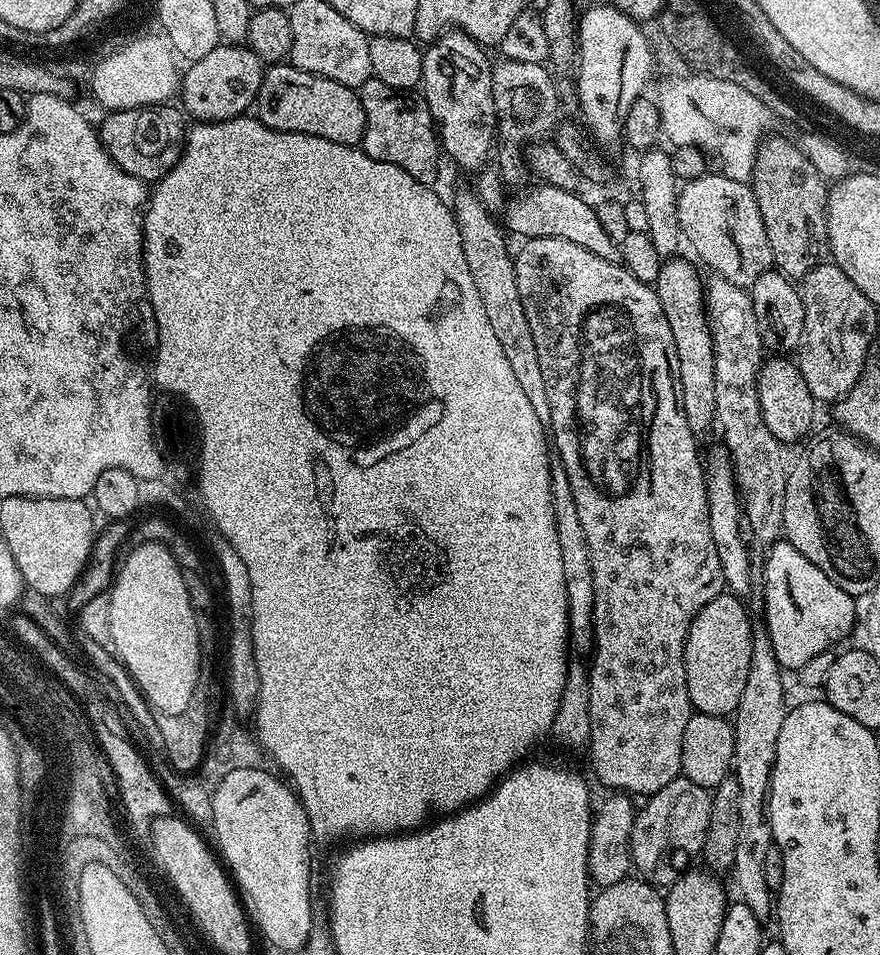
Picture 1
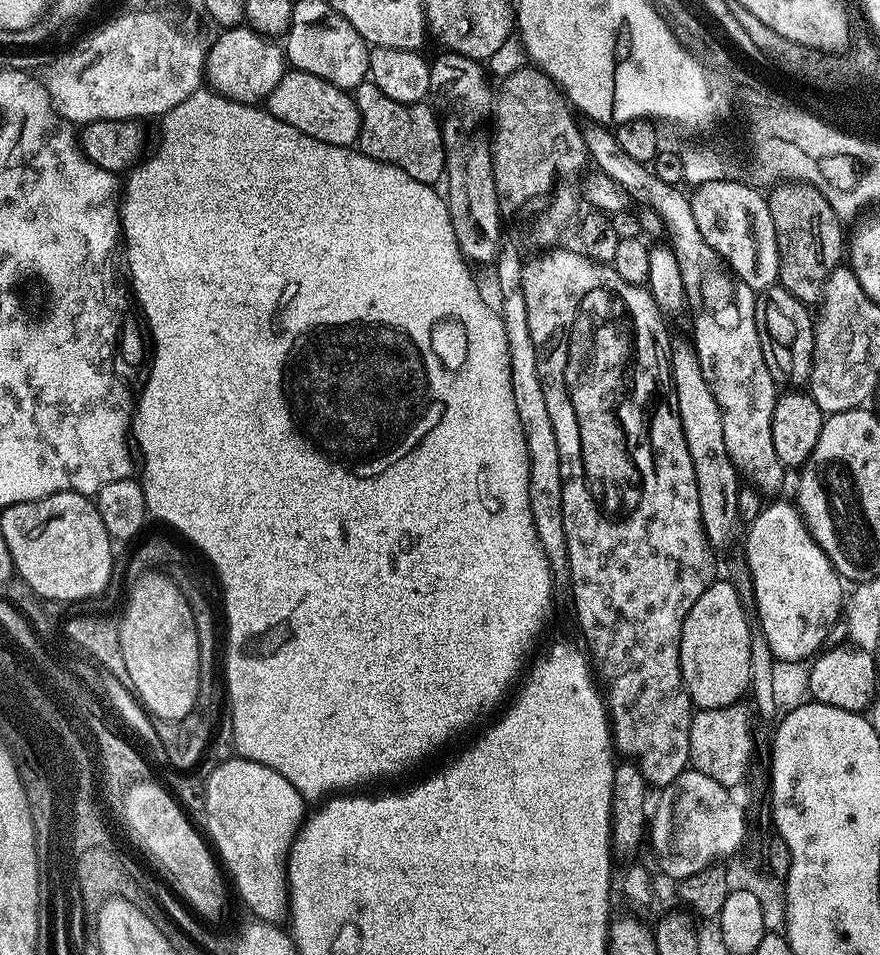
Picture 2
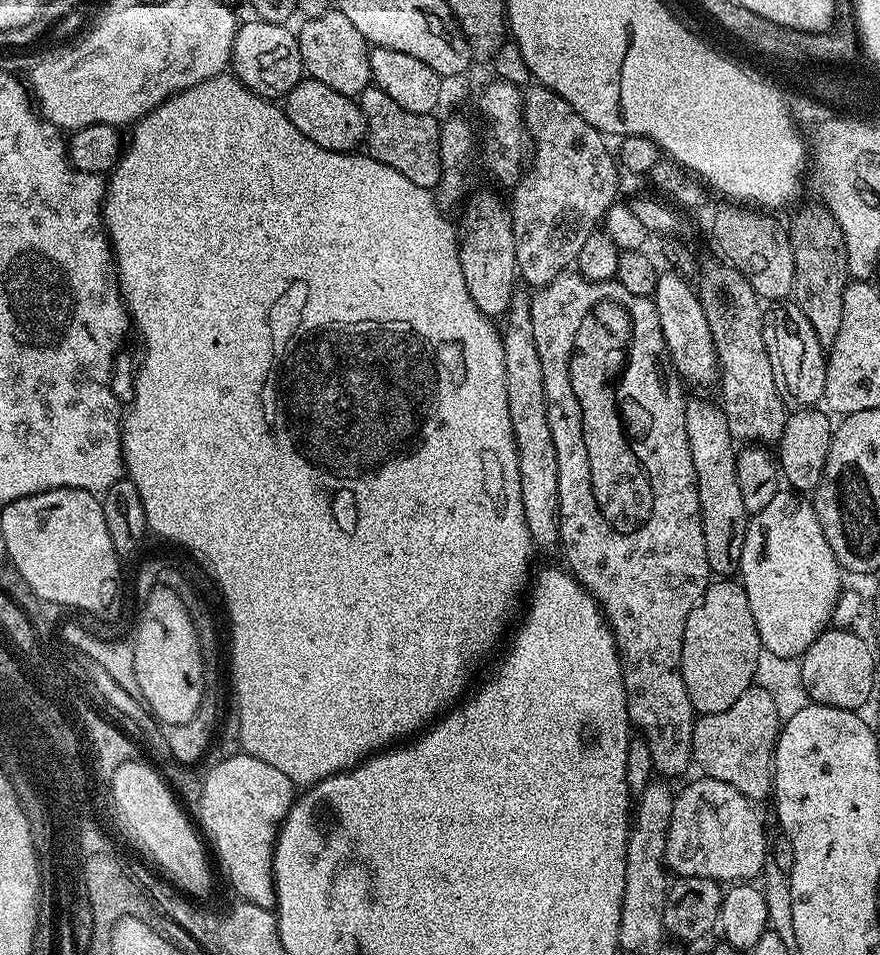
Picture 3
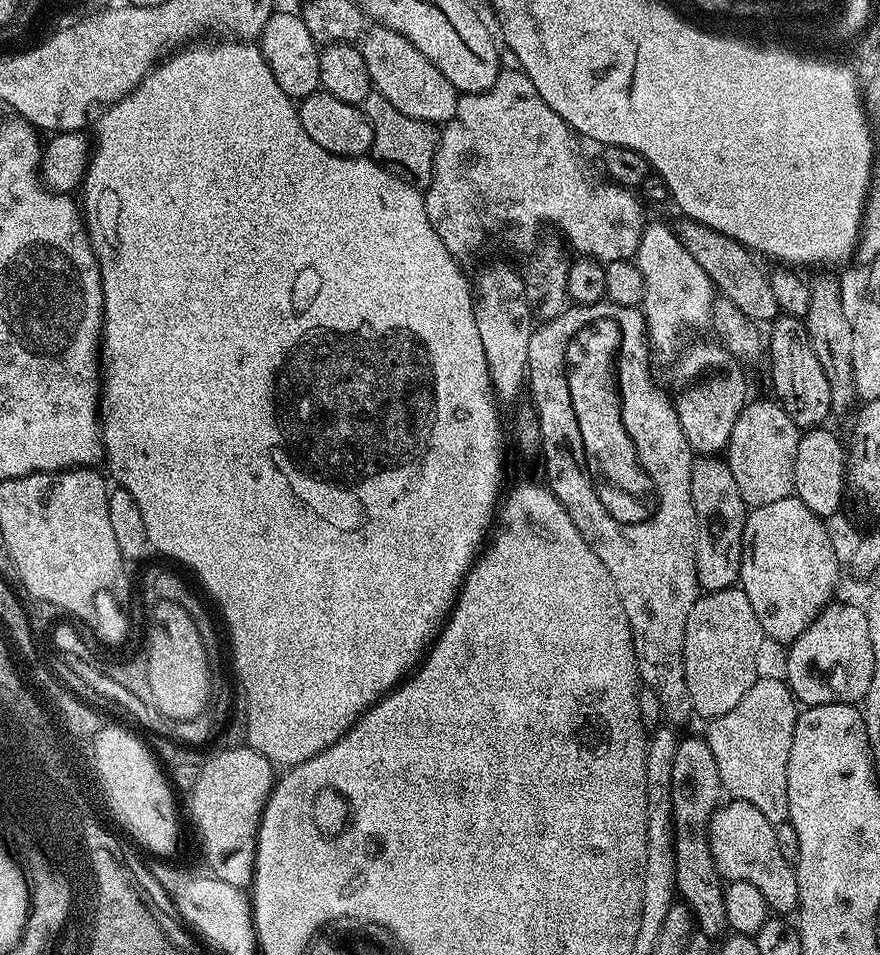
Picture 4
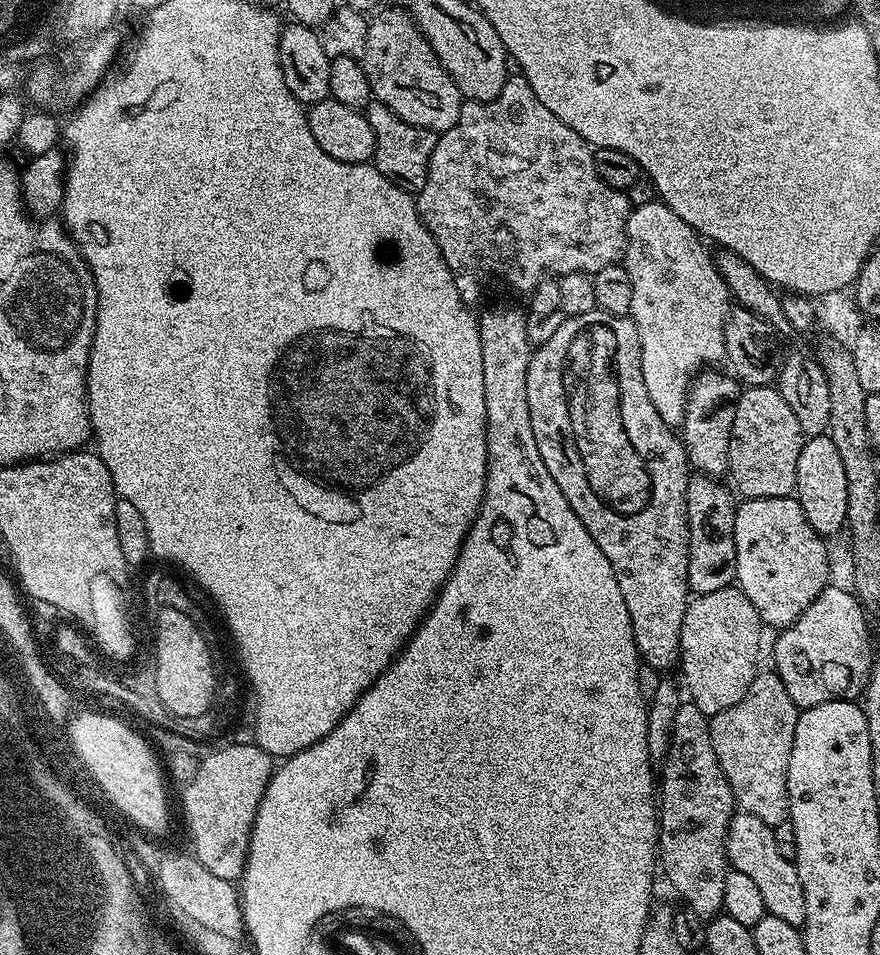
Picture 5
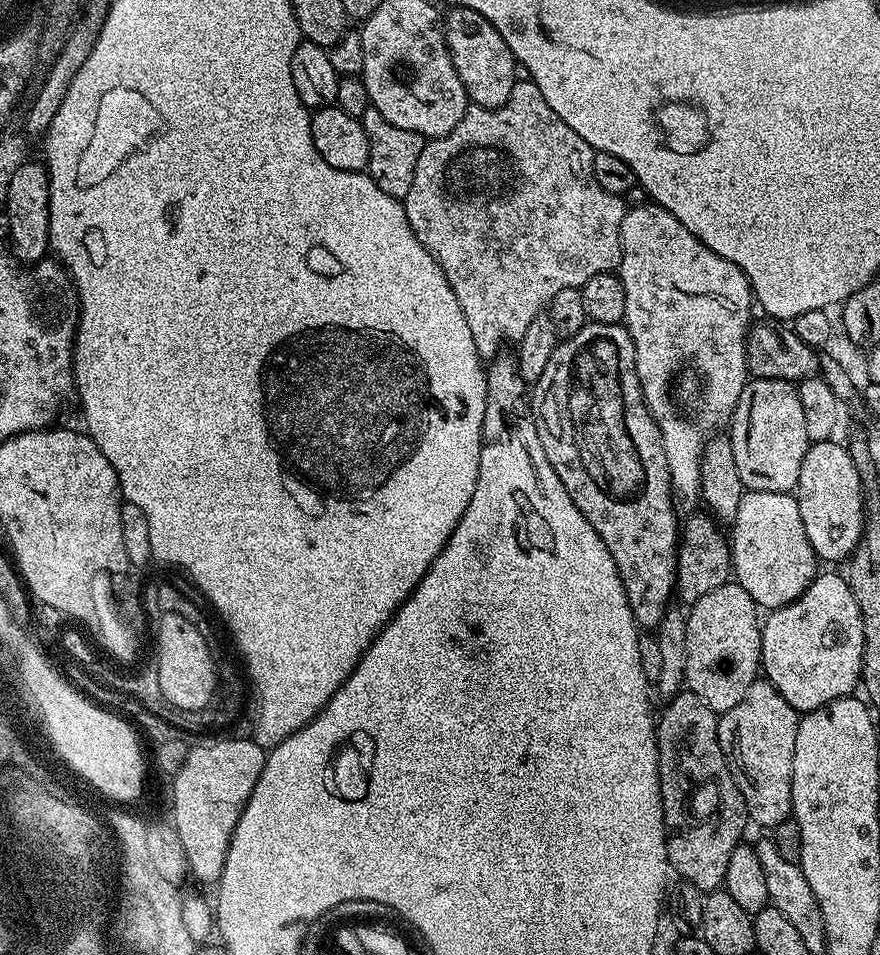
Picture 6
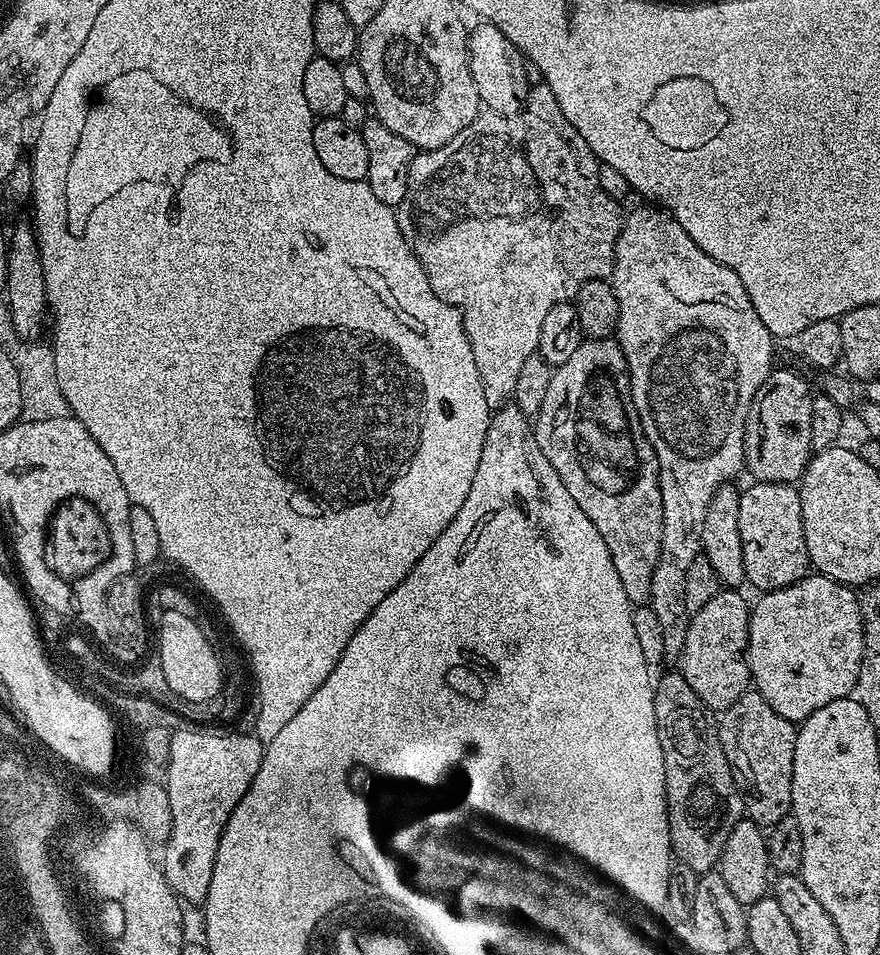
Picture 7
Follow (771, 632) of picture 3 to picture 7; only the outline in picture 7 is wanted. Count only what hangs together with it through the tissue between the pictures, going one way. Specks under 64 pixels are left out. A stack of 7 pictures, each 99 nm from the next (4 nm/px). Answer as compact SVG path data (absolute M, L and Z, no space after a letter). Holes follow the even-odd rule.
M762 484L744 488L740 497L742 558L747 583L759 590L784 588L805 575L809 567L800 493L790 484Z

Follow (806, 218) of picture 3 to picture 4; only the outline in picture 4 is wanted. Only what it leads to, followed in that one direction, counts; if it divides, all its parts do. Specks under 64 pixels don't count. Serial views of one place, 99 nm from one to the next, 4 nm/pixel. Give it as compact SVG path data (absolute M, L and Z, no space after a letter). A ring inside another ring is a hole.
M824 272L810 280L806 327L810 346L822 365L822 374L826 374L826 382L830 382L833 409L850 407L856 396L852 385L852 322L849 313L844 313L844 296L840 293L838 277Z

